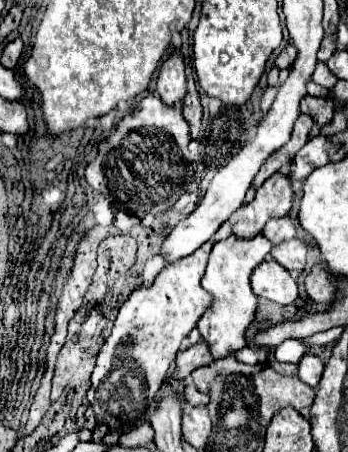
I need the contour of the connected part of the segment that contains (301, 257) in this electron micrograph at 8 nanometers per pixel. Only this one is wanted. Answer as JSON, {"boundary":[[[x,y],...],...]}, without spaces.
{"boundary":[[[302,239],[282,241],[282,243],[274,245],[270,255],[294,275],[306,267],[306,243]]]}

